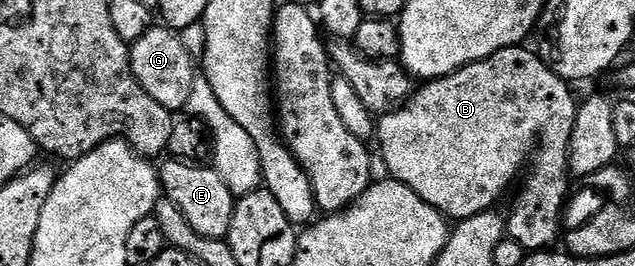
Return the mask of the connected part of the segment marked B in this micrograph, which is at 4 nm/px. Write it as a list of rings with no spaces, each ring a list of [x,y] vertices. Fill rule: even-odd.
[[[525,45],[509,46],[484,60],[460,68],[455,74],[449,74],[446,78],[427,81],[419,85],[422,87],[419,90],[417,87],[398,109],[381,115],[376,122],[376,143],[378,142],[379,148],[382,149],[382,158],[386,161],[387,172],[390,173],[387,175],[393,181],[412,188],[412,192],[416,192],[420,200],[432,204],[432,208],[436,208],[450,220],[470,218],[470,206],[484,206],[487,210],[495,209],[499,205],[497,202],[501,200],[502,193],[513,184],[518,169],[522,165],[524,167],[527,165],[528,159],[537,148],[539,142],[535,139],[535,134],[538,134],[538,130],[550,130],[550,134],[554,134],[558,126],[570,126],[570,114],[578,114],[579,103],[574,102],[574,94],[570,91],[573,90],[571,83],[556,76],[556,72],[552,72],[552,68],[548,68],[548,64],[544,64],[544,60],[535,51],[533,54],[532,51],[526,49]]]

